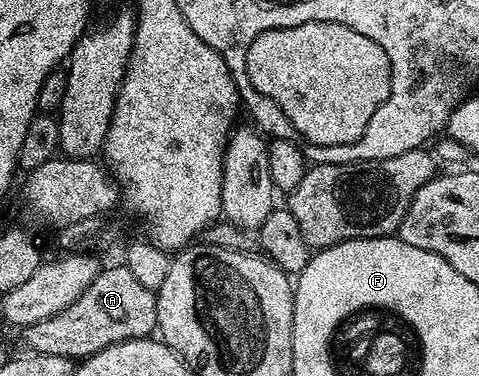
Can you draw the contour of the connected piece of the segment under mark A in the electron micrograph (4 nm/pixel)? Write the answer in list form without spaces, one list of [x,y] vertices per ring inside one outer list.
[[[124,264],[99,269],[98,275],[76,301],[68,304],[64,312],[48,316],[36,324],[25,327],[26,342],[35,354],[64,356],[85,360],[112,344],[133,338],[149,338],[158,329],[158,299],[155,291],[144,288]]]

